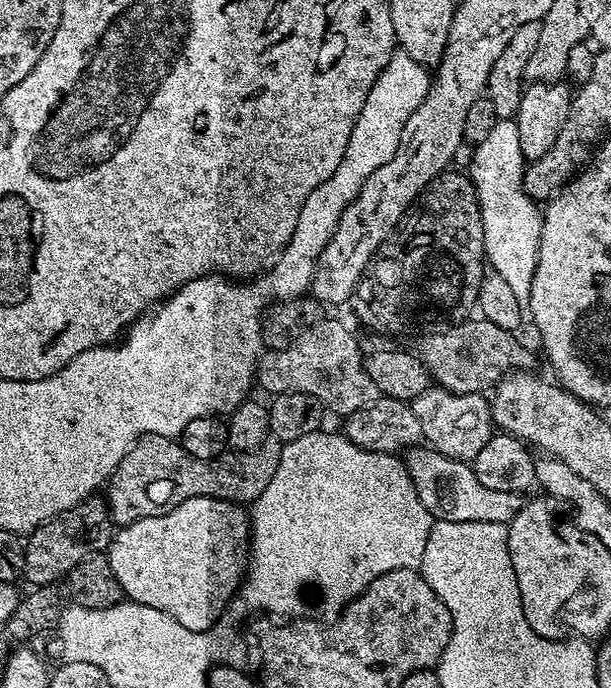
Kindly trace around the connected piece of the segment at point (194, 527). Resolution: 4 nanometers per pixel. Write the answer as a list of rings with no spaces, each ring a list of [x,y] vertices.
[[[190,498],[183,500],[181,504],[175,504],[167,512],[159,512],[157,516],[142,516],[132,524],[126,524],[115,529],[112,543],[106,549],[106,555],[110,562],[110,570],[114,570],[114,578],[118,578],[118,586],[121,593],[131,603],[141,604],[142,606],[154,606],[154,610],[162,610],[162,614],[170,614],[174,622],[186,626],[186,630],[191,632],[207,631],[219,616],[220,611],[228,602],[230,596],[235,597],[242,580],[242,573],[246,568],[246,545],[250,540],[250,516],[247,511],[239,504],[231,504],[228,500],[218,498]]]

